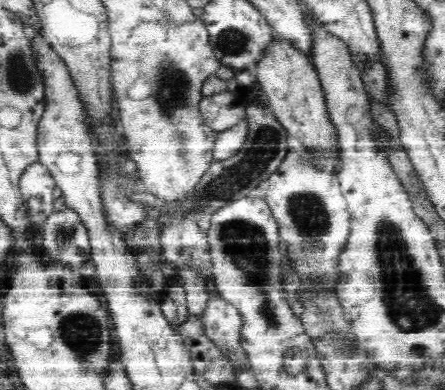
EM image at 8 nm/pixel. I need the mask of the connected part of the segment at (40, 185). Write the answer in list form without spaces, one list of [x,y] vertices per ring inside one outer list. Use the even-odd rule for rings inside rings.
[[[36,160],[22,172],[19,185],[22,196],[30,205],[33,227],[40,232],[46,217],[54,213],[54,197],[52,196],[54,189],[57,187],[54,177],[47,166]]]

